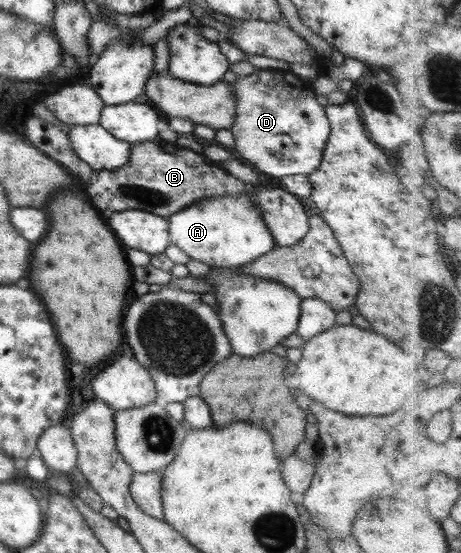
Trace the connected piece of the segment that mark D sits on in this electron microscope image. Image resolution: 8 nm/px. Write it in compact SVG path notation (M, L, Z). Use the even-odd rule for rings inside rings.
M256 68L247 76L236 76L231 85L235 99L234 120L229 128L234 138L230 149L232 154L241 156L273 178L311 174L319 166L330 131L324 107L317 103L312 85L283 69Z

